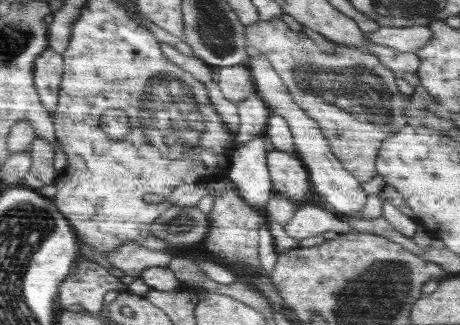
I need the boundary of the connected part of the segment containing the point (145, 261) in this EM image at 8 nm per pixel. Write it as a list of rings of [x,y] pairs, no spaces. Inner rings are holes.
[[[126,242],[113,252],[108,252],[106,259],[126,274],[138,277],[147,267],[168,267],[173,256],[170,250],[156,251],[138,242]]]

